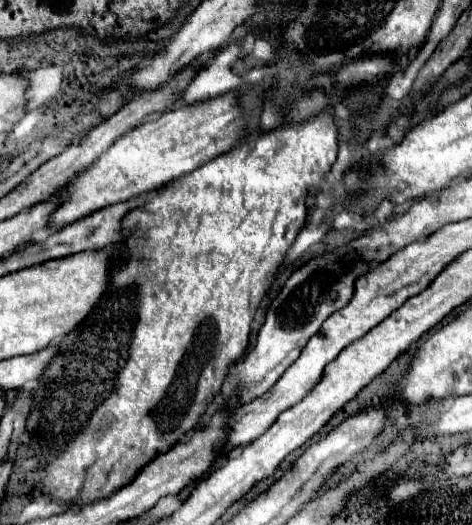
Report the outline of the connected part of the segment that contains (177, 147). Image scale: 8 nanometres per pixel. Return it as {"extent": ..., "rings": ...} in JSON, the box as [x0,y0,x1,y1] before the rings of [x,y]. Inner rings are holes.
{"extent":[47,91,245,231],"rings":[[[233,91],[197,105],[167,109],[157,119],[147,119],[119,137],[93,165],[77,173],[77,177],[73,177],[59,193],[51,197],[57,199],[59,205],[49,215],[47,229],[59,231],[65,225],[71,225],[107,205],[157,191],[167,181],[171,183],[173,179],[193,171],[193,167],[199,167],[205,159],[213,159],[213,155],[229,151],[229,147],[237,143],[237,135],[241,135],[241,131],[245,131],[245,121],[241,119],[241,111],[237,111]]]}

